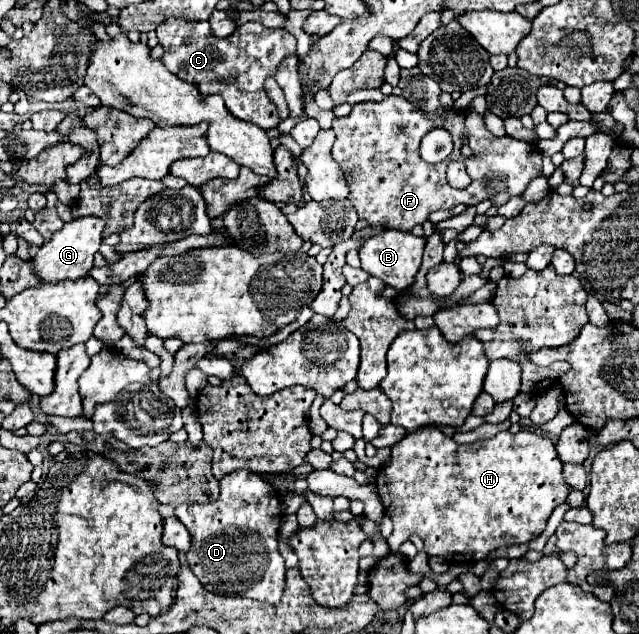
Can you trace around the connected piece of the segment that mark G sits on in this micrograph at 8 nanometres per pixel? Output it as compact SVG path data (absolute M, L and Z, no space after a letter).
M87 216L81 220L67 222L59 232L53 234L53 238L49 242L45 242L41 246L37 256L31 258L35 276L45 284L59 284L61 278L71 278L71 280L85 278L89 274L89 270L93 268L91 258L101 246L103 228L105 228L105 220L101 220L97 216Z

